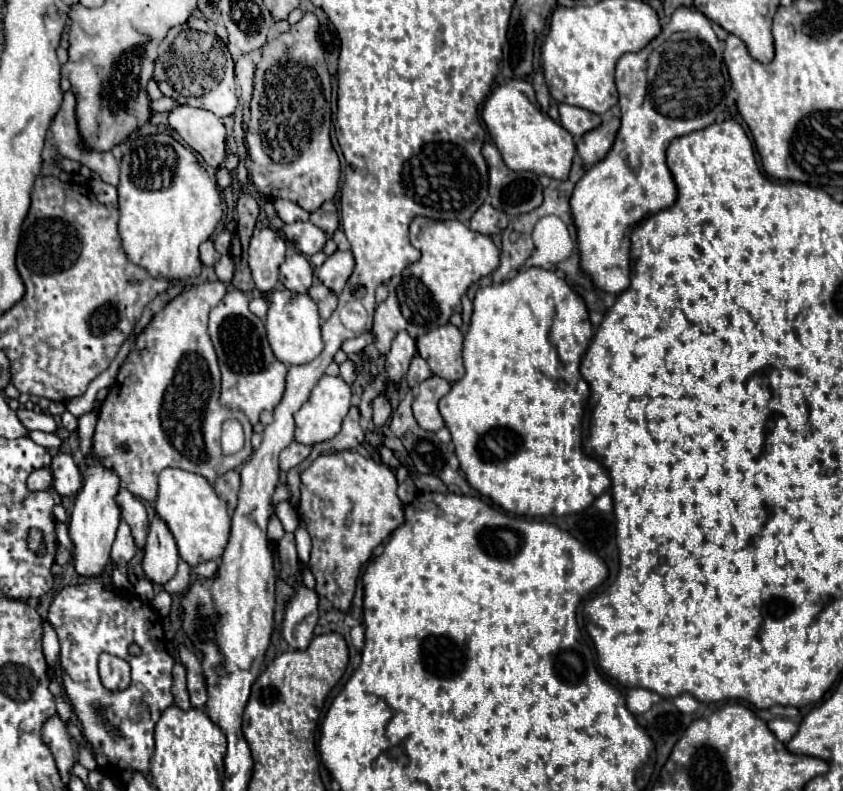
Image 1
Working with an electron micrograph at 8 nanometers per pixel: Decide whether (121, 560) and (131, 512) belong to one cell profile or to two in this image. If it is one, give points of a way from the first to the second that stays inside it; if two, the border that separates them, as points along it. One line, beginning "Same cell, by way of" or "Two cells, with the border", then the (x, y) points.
Two cells, with the border (122, 520), (131, 528), (133, 539), (135, 539), (138, 548)

